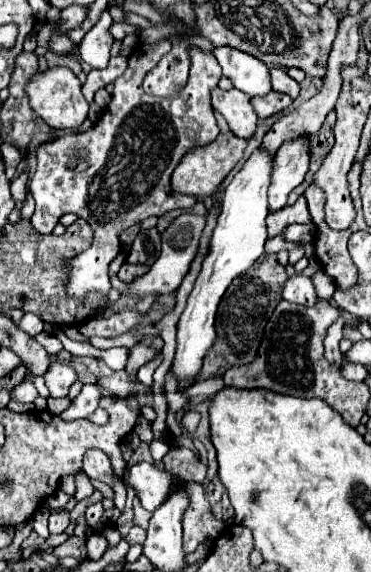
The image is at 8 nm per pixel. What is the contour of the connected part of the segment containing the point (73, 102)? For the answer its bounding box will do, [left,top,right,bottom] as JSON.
[24,67,88,129]

